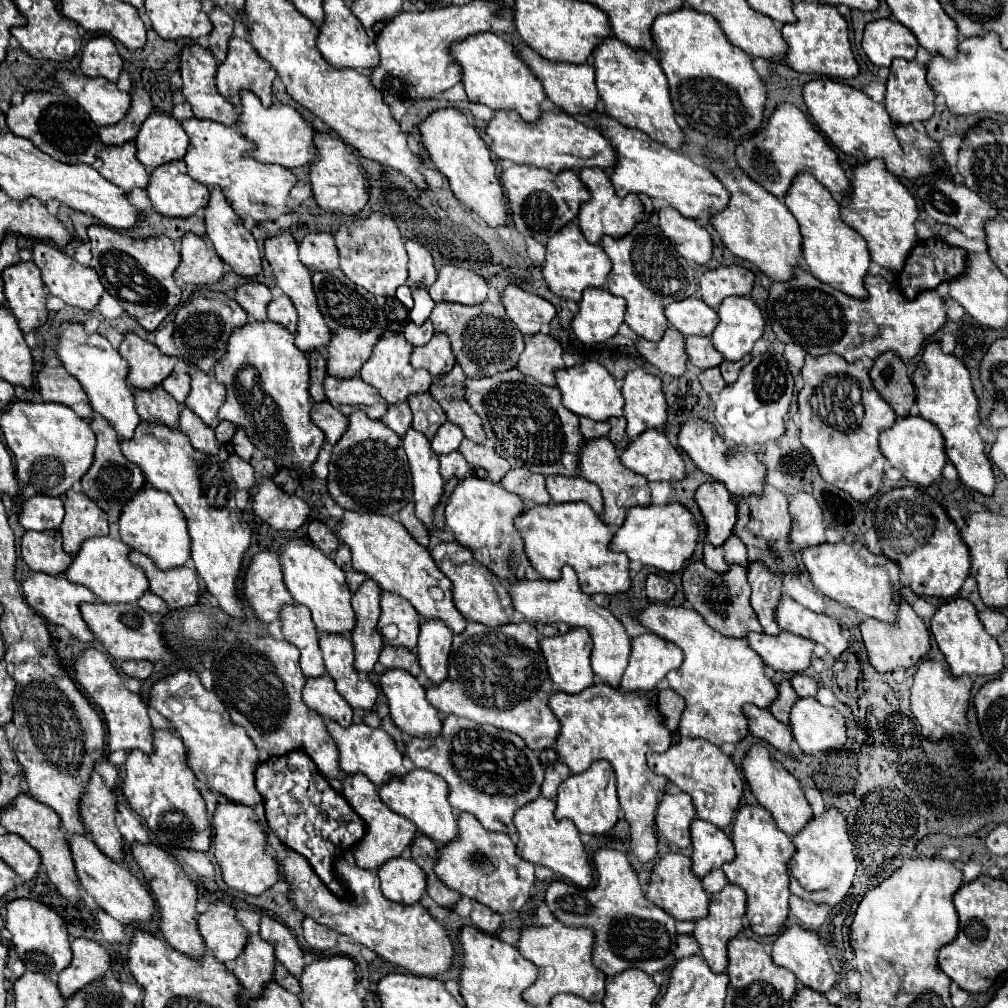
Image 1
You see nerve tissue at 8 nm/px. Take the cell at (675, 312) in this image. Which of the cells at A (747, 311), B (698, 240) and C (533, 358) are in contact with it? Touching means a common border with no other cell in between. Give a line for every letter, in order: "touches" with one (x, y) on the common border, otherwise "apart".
A: touches (716, 324)
B: apart
C: apart

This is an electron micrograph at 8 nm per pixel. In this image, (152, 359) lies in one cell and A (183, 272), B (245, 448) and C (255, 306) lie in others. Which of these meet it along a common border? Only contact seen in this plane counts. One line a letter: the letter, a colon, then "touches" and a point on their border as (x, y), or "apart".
A: apart
B: apart
C: apart

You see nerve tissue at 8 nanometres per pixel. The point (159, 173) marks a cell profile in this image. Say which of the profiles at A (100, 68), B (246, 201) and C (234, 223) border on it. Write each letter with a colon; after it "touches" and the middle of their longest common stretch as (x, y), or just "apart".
A: apart
B: touches (192, 178)
C: touches (208, 200)

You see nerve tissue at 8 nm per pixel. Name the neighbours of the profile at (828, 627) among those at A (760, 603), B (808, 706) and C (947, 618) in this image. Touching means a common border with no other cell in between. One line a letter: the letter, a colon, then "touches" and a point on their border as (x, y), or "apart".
A: touches (775, 614)
B: apart
C: apart

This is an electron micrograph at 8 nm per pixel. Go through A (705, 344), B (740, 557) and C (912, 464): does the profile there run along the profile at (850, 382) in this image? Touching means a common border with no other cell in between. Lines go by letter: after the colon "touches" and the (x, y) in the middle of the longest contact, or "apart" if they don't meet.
A: apart
B: apart
C: touches (879, 443)

